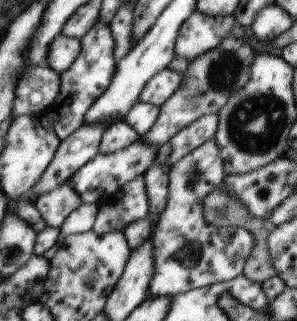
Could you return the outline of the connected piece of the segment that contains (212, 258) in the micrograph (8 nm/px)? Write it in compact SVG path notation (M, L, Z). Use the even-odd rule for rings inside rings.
M210 139L195 148L169 168L169 183L166 208L154 221L153 236L153 275L149 282L149 291L155 297L175 297L198 287L207 287L214 283L229 281L243 274L245 262L253 254L254 238L242 227L220 227L209 224L204 219L202 207L208 195L224 180L224 163L217 140Z

